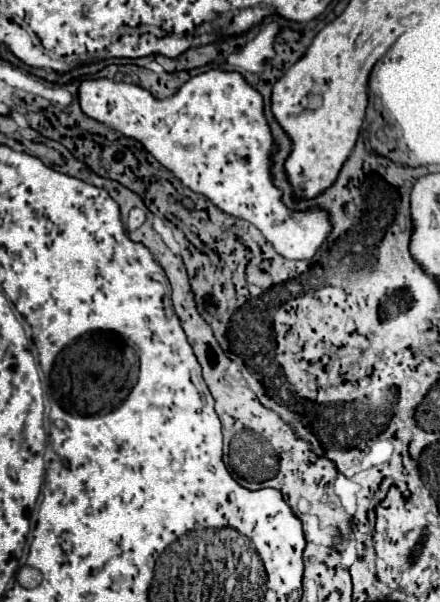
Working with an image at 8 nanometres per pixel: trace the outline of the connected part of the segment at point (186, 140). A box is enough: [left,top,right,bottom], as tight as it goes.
[79,69,331,259]

